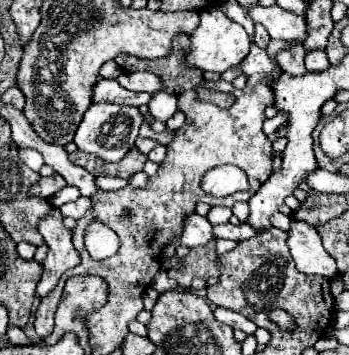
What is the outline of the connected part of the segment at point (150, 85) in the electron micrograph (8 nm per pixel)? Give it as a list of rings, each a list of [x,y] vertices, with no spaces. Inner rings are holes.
[[[132,71],[132,73],[122,73],[118,77],[122,87],[132,89],[132,91],[146,91],[146,93],[156,93],[160,89],[160,79],[154,73],[148,71]]]

